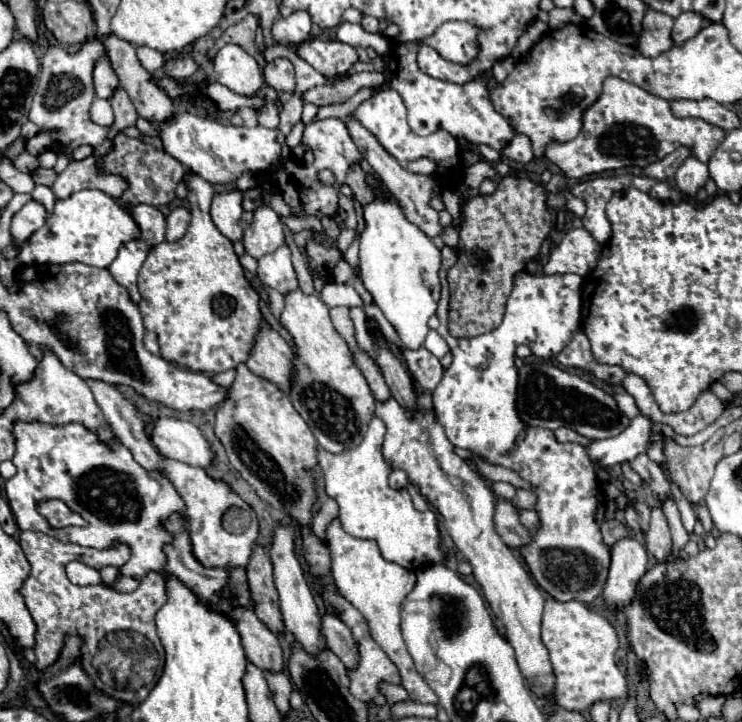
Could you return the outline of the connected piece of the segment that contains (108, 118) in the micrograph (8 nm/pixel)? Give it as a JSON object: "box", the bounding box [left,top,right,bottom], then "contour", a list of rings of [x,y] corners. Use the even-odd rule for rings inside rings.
{"box":[89,98,113,126],"contour":[[[97,98],[95,102],[93,102],[93,106],[91,106],[91,110],[89,110],[89,116],[91,116],[91,120],[95,122],[95,124],[99,124],[99,126],[111,126],[113,124],[113,110],[111,110],[111,104],[107,102],[107,100],[101,100],[101,98]]]}

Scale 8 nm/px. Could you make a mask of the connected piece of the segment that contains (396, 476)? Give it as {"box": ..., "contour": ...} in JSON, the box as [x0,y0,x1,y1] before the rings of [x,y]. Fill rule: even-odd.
{"box":[389,470,409,490],"contour":[[[393,470],[393,472],[389,474],[389,486],[391,486],[391,488],[399,490],[399,488],[405,488],[407,484],[409,484],[409,480],[407,480],[407,474],[405,474],[405,472]]]}

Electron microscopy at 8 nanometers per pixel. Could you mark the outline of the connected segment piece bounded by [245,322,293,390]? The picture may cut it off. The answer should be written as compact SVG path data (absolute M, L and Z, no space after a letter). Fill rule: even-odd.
M263 322L245 362L249 370L285 390L285 384L289 384L289 360L293 360L289 344L277 330Z

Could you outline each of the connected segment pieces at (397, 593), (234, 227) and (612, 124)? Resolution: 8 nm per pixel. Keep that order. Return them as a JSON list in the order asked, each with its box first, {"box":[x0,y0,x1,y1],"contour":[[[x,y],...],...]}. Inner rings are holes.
[{"box":[325,518,437,704],"contour":[[[333,518],[331,524],[327,526],[325,544],[327,544],[329,554],[331,554],[331,574],[333,574],[337,590],[369,622],[369,630],[371,630],[373,640],[383,648],[383,652],[389,656],[389,660],[399,668],[401,682],[403,682],[403,688],[409,692],[409,698],[413,702],[419,702],[419,704],[437,704],[437,696],[425,684],[423,676],[417,672],[417,668],[415,668],[415,664],[413,664],[413,660],[411,660],[411,656],[405,648],[401,628],[399,628],[401,602],[413,590],[415,574],[411,570],[395,564],[395,562],[385,562],[375,540],[353,538],[351,534],[347,534],[341,528],[339,518]]]},{"box":[209,188,245,242],"contour":[[[237,188],[229,190],[229,192],[219,192],[219,194],[215,194],[211,208],[209,208],[213,224],[231,242],[241,240],[241,236],[243,236],[243,222],[241,222],[243,194],[245,192],[237,190]]]},{"box":[545,76,725,178],"contour":[[[609,76],[595,104],[583,112],[581,132],[567,142],[549,142],[545,156],[561,168],[567,178],[583,178],[617,168],[645,168],[675,152],[681,144],[693,144],[693,154],[701,162],[709,162],[717,144],[725,138],[721,128],[713,128],[699,118],[677,118],[665,98],[653,96],[637,84]]]}]

